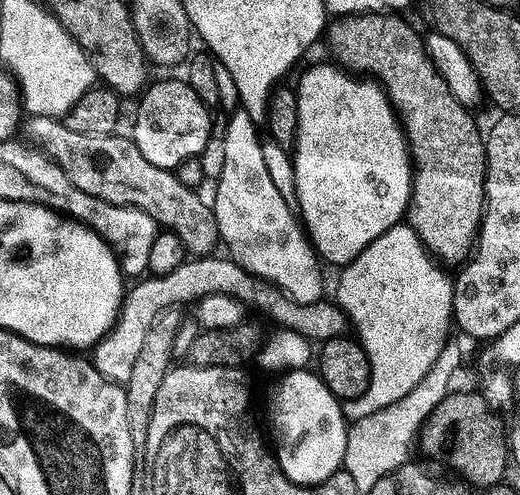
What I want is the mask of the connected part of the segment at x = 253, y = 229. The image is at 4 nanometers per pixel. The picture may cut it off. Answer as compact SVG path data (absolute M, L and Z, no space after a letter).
M238 110L227 122L227 140L225 141L225 165L223 176L216 182L218 193L212 199L214 217L218 223L218 235L224 248L227 248L229 259L235 260L245 272L257 276L259 280L282 289L297 304L321 304L326 292L322 281L320 257L310 243L295 209L284 202L283 195L276 190L272 177L268 174L267 163L262 151L263 137L258 137L260 128L243 110Z

